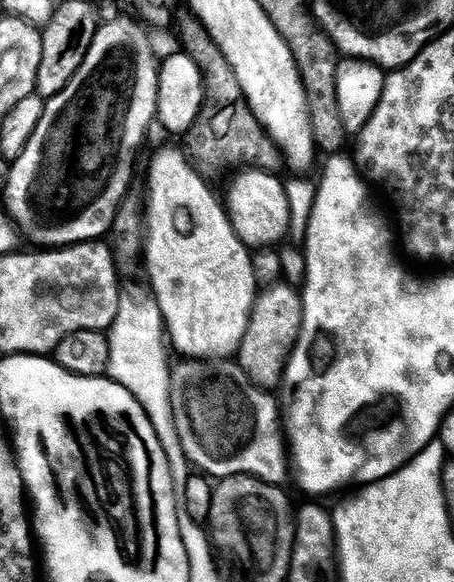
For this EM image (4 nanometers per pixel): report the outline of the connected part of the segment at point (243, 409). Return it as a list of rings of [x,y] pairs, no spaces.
[[[183,358],[178,362],[170,365],[170,402],[177,435],[190,463],[211,478],[255,476],[267,484],[282,485],[283,475],[289,472],[289,458],[285,453],[276,397],[252,383],[234,359]]]

